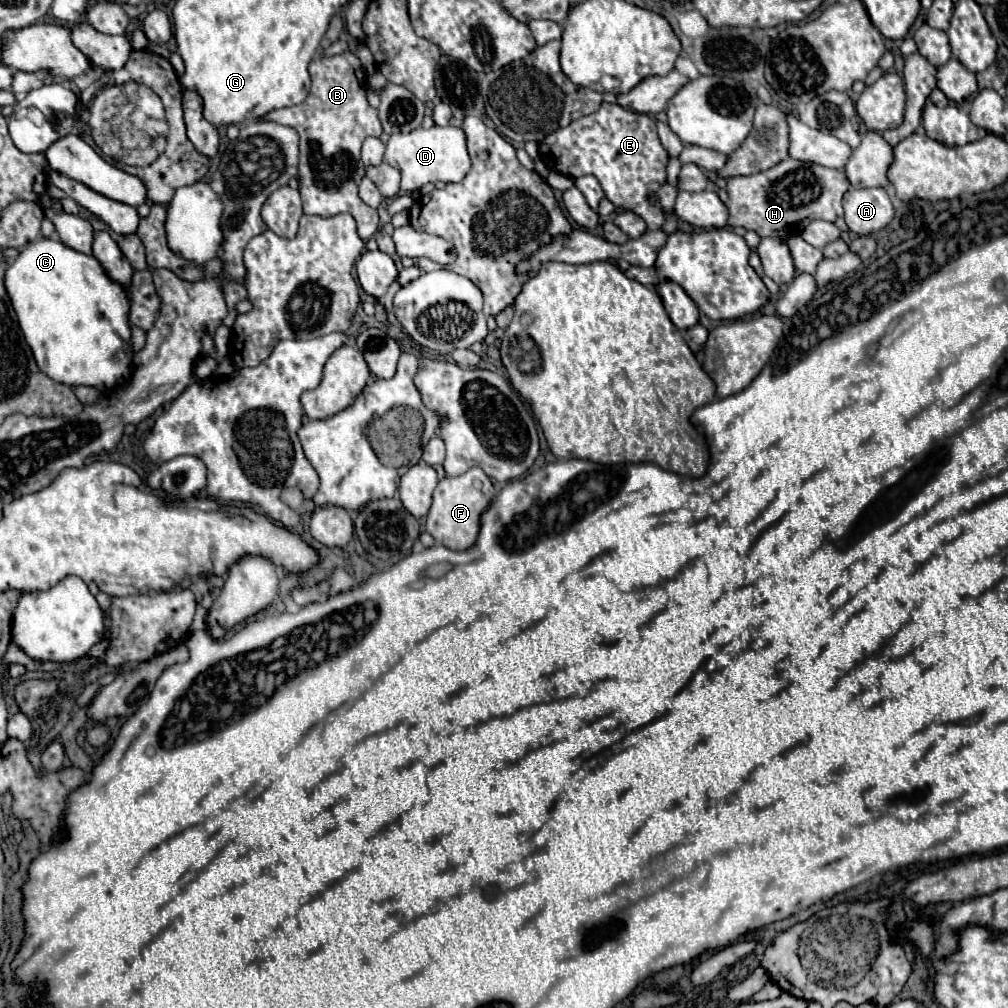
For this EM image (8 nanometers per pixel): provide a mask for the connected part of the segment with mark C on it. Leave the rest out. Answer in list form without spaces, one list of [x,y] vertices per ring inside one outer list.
[[[39,239],[21,249],[19,257],[9,265],[5,273],[5,287],[17,313],[23,337],[31,347],[37,367],[43,375],[67,387],[85,385],[95,389],[117,387],[129,379],[127,373],[133,369],[129,323],[131,299],[127,289],[113,281],[93,255],[77,253],[55,239]]]

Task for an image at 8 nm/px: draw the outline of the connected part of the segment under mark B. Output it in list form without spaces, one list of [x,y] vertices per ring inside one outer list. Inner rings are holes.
[[[351,51],[333,57],[319,53],[309,63],[309,75],[313,85],[301,105],[277,109],[267,113],[263,119],[293,127],[301,137],[299,193],[303,199],[303,211],[321,217],[349,213],[357,223],[359,237],[369,239],[379,229],[379,215],[357,195],[357,185],[365,175],[361,145],[365,137],[381,135],[383,129],[377,109],[369,107],[367,103],[367,79],[361,61]]]

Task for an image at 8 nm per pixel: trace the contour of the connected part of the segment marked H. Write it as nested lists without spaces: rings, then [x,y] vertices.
[[[785,159],[775,167],[749,175],[727,179],[727,209],[729,227],[745,227],[755,231],[759,237],[791,237],[799,235],[801,229],[813,219],[835,221],[843,215],[841,199],[849,189],[849,181],[843,171],[821,167],[815,163]]]

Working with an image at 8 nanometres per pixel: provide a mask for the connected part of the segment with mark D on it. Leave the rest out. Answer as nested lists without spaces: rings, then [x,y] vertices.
[[[433,125],[431,129],[419,127],[411,133],[391,135],[387,141],[383,161],[401,173],[401,191],[417,191],[425,183],[437,183],[437,181],[457,183],[469,173],[471,167],[465,147],[465,135],[461,127],[453,127],[453,125],[445,125],[445,127]]]

